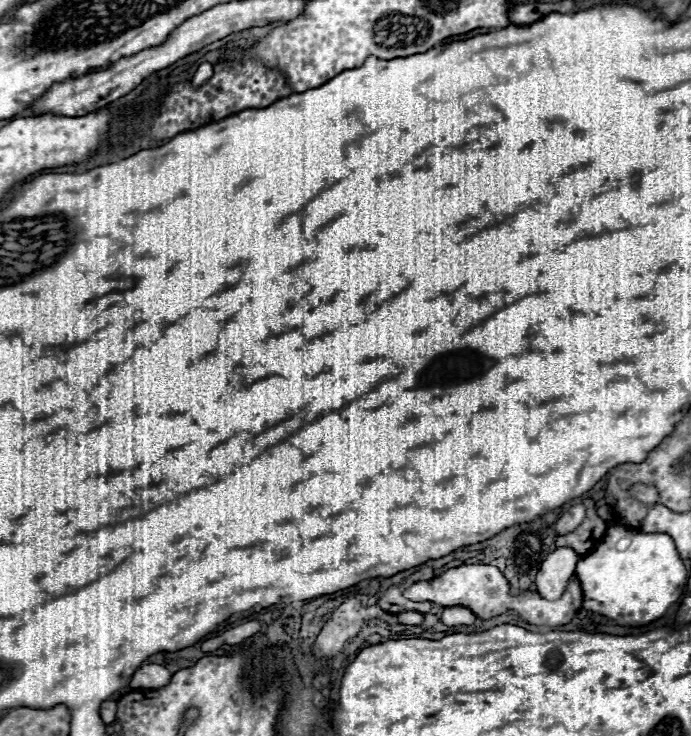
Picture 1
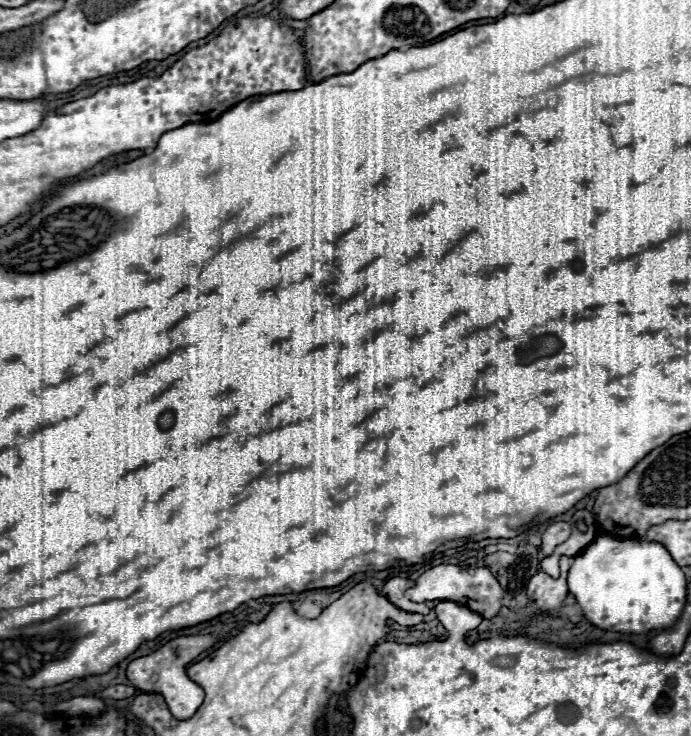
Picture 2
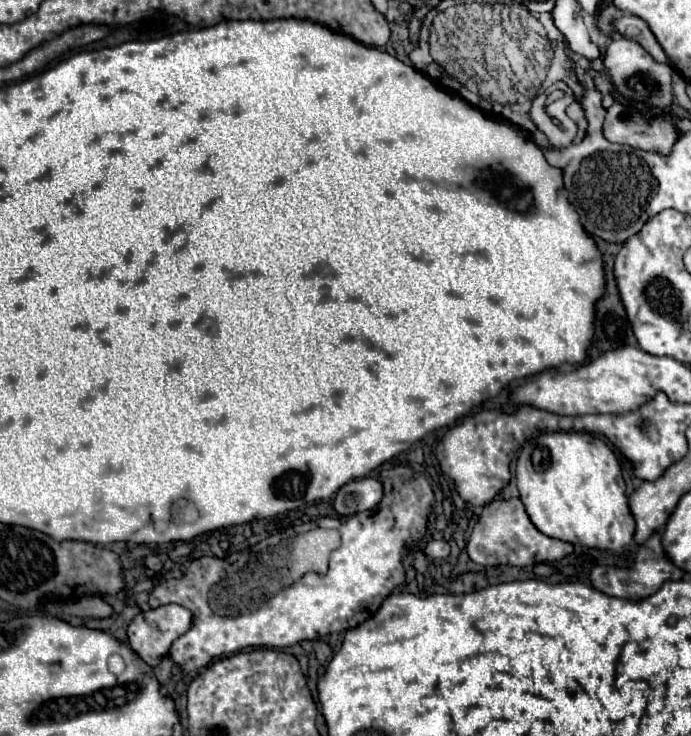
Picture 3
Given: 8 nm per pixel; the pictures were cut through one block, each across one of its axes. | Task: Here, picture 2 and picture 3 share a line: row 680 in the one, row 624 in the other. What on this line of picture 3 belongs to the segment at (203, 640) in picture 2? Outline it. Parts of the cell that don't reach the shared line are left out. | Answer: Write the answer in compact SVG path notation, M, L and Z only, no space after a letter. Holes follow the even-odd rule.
M166 604L142 612L128 626L130 648L150 666L160 664L170 644L192 628L192 612L178 604Z

